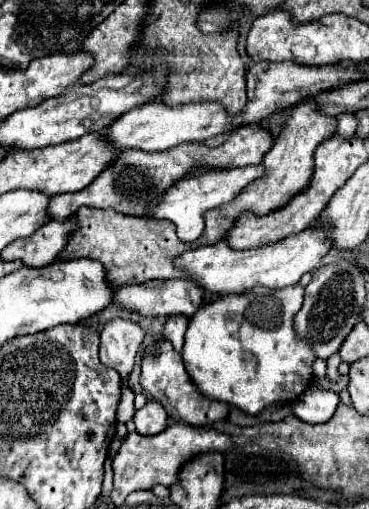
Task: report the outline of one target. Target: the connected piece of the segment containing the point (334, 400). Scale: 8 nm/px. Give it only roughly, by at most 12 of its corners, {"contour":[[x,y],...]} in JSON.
{"contour":[[308,386],[292,412],[308,424],[326,422],[338,394]]}

